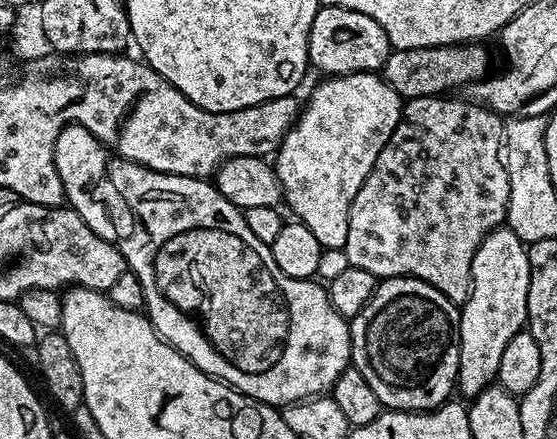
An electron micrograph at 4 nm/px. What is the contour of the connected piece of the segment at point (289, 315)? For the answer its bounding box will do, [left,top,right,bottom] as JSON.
[54,123,352,407]

